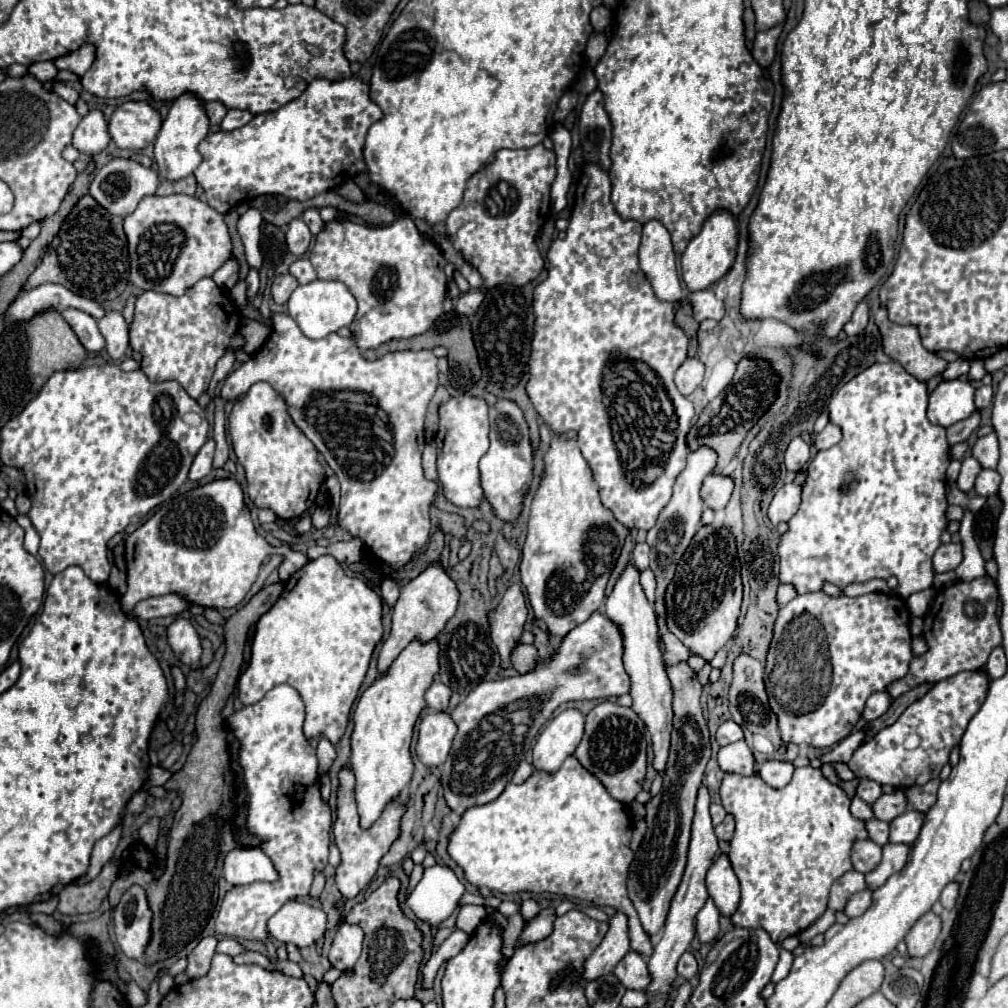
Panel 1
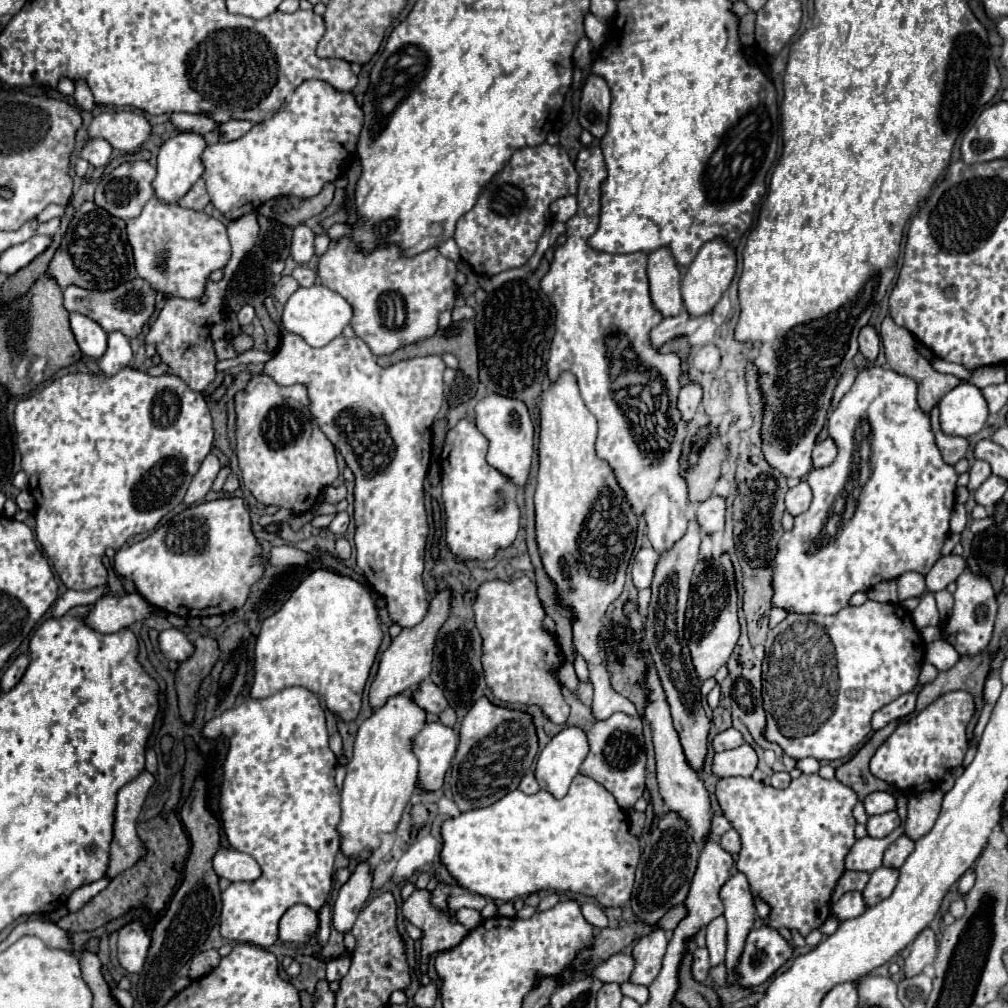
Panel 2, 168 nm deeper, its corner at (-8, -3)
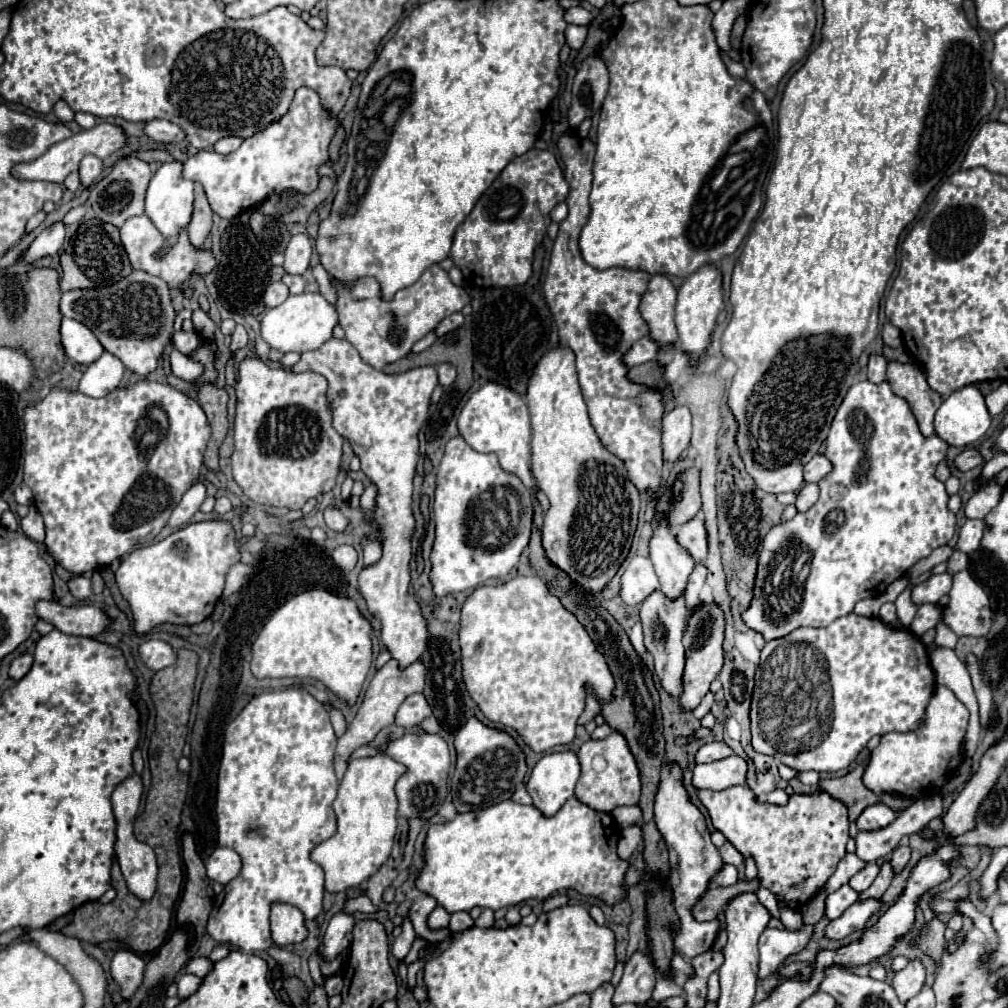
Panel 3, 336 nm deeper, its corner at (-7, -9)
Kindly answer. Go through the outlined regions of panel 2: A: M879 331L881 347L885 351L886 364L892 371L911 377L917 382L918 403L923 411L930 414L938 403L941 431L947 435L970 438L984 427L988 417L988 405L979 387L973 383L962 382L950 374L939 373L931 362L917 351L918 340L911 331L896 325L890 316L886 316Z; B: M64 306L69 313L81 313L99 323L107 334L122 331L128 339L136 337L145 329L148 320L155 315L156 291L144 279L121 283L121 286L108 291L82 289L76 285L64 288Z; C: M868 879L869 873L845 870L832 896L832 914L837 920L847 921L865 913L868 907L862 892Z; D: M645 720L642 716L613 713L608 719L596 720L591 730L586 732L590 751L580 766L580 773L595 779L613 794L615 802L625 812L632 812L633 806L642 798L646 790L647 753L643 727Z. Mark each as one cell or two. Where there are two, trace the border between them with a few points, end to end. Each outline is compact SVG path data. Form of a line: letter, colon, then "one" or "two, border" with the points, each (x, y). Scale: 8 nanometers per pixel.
A: two, border (961, 383), (951, 388), (938, 402)
B: one
C: two, border (861, 892), (859, 890), (847, 891), (832, 904)
D: one

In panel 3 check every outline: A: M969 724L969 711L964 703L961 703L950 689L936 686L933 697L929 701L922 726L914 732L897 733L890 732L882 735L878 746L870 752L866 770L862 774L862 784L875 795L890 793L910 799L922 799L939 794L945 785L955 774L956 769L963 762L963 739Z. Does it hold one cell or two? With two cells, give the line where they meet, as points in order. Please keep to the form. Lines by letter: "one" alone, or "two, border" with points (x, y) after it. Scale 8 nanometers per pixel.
A: one

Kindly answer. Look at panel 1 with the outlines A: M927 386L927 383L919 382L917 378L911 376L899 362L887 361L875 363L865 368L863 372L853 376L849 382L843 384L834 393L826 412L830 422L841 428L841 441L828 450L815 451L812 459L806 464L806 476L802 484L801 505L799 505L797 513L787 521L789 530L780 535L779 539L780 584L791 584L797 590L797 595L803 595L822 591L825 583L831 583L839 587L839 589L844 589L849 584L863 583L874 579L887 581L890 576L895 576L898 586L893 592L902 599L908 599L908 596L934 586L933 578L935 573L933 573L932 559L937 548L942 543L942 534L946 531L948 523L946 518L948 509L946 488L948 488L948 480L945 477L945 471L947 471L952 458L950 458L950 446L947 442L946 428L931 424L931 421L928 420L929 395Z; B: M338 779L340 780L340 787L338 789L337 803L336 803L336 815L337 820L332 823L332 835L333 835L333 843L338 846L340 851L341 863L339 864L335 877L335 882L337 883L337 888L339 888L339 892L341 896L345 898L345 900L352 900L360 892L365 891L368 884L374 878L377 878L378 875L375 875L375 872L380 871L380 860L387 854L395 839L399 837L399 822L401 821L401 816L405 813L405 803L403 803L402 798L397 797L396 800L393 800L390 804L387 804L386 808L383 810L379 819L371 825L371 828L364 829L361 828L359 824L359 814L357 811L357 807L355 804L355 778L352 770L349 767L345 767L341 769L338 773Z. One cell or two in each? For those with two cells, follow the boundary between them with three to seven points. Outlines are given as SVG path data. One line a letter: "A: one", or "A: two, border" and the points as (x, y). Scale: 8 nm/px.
A: one
B: one

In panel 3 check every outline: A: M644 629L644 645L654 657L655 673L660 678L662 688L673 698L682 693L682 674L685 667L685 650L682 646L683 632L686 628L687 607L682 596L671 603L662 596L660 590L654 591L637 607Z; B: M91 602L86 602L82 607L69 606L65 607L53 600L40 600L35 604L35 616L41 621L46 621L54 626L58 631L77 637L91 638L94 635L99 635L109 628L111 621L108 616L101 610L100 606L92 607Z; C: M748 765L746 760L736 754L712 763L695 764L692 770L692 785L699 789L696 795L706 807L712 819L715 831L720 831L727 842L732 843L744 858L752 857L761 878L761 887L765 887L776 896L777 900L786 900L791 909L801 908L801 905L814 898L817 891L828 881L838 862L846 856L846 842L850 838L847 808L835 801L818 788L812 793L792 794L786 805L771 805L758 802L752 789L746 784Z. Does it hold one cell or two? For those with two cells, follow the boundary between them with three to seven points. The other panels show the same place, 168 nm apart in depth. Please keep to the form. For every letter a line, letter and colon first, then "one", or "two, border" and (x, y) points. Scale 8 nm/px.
A: one
B: one
C: two, border (745, 784), (735, 784), (720, 790), (706, 788), (699, 790)

